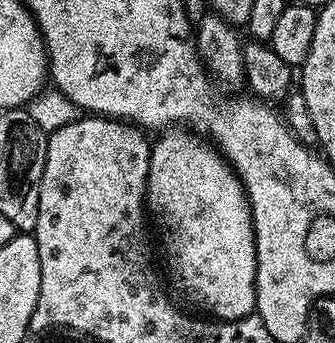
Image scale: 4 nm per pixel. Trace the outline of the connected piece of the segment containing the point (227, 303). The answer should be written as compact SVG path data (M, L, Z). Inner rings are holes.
M170 128L160 135L161 138L152 143L149 151L149 175L147 176L147 188L145 189L145 205L148 213L157 217L163 233L169 237L169 250L173 253L173 286L172 289L182 294L193 306L198 306L198 311L212 316L218 320L235 320L246 318L254 313L257 308L257 245L255 244L255 232L253 231L253 217L249 207L249 198L245 194L245 185L237 178L227 159L221 155L221 151L212 142L198 136L188 128Z

